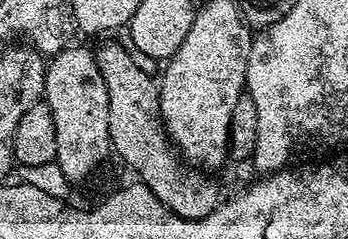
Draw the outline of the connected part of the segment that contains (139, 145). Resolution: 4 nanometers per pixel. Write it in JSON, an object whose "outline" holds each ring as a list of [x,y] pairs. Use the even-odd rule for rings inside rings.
{"outline":[[[105,42],[96,47],[95,55],[99,72],[103,72],[103,84],[107,84],[107,104],[109,105],[109,145],[114,155],[118,154],[131,169],[137,173],[136,177],[151,192],[155,192],[157,199],[167,207],[172,214],[180,218],[205,218],[219,205],[217,186],[205,178],[198,178],[198,173],[192,169],[183,171],[182,159],[165,132],[165,124],[161,120],[161,91],[156,77],[152,78],[128,49],[124,50],[117,42]]]}

